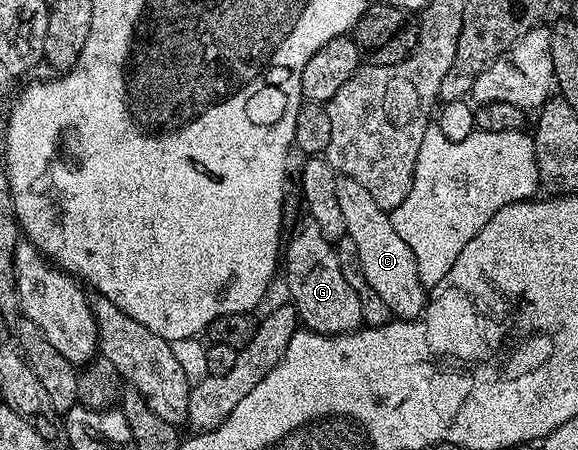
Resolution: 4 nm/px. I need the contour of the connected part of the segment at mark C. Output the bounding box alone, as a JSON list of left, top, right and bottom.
[335,175,427,320]

